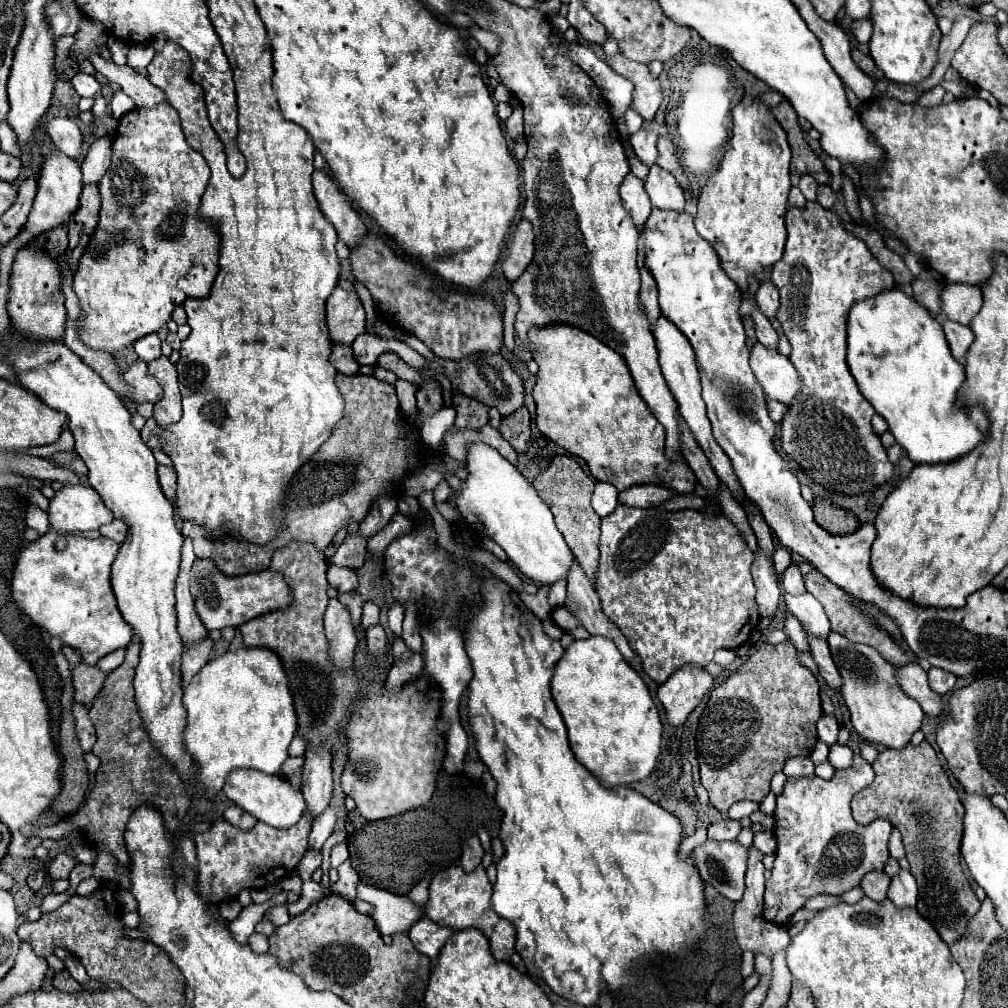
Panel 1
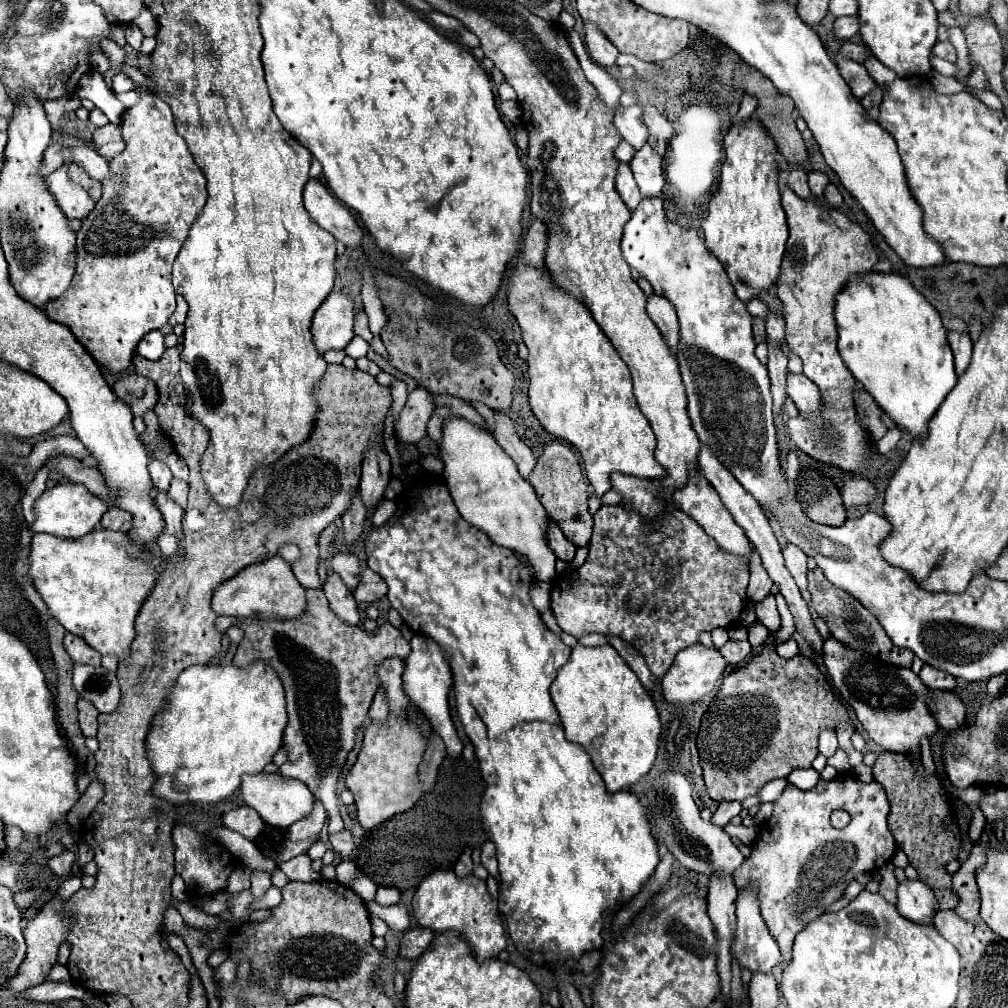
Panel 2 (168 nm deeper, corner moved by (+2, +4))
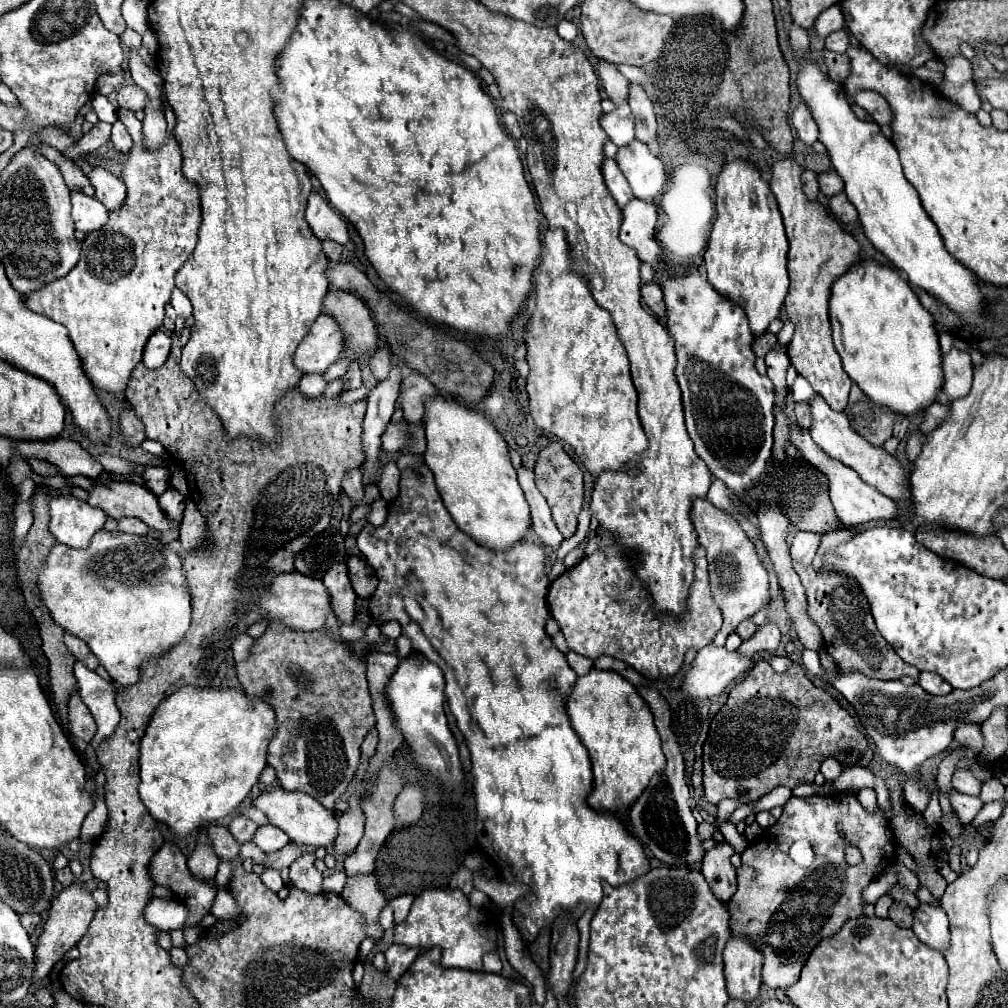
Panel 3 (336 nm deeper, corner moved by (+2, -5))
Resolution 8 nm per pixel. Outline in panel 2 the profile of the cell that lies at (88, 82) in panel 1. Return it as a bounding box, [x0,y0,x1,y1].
[76,70,126,124]

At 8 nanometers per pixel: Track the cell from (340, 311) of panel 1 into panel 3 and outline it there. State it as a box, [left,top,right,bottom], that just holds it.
[294,313,344,373]

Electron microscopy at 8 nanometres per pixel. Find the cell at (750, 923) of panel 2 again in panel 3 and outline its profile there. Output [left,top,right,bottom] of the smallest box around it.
[724,937,762,1001]

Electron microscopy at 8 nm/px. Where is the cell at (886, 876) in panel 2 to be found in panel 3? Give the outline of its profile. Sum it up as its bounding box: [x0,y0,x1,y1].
[888,901,914,927]

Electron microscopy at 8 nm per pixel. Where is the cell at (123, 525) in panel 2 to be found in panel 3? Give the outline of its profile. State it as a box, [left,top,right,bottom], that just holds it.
[118,517,148,535]

